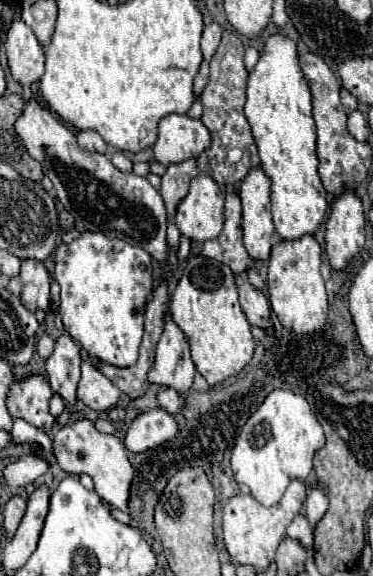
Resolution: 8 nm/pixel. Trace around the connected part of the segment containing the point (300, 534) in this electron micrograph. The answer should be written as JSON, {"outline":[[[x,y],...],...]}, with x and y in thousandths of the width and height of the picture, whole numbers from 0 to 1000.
{"outline":[[[799,892],[767,917],[767,931],[783,938],[799,938],[815,951],[836,951],[836,931],[842,931],[842,913],[820,903],[815,892]]]}

